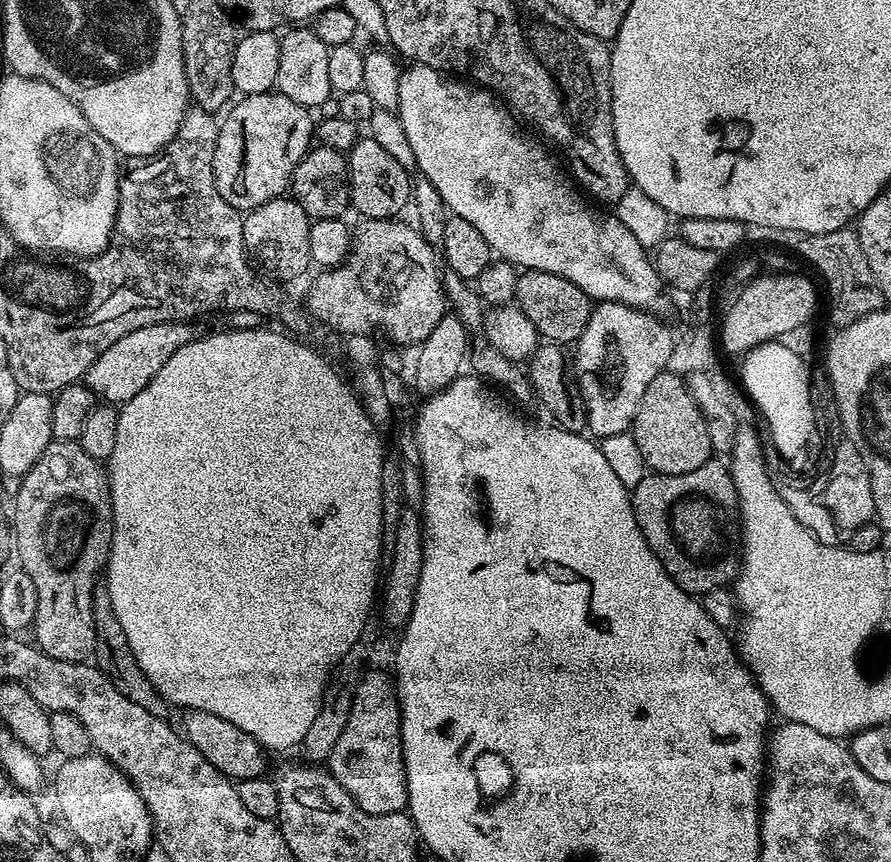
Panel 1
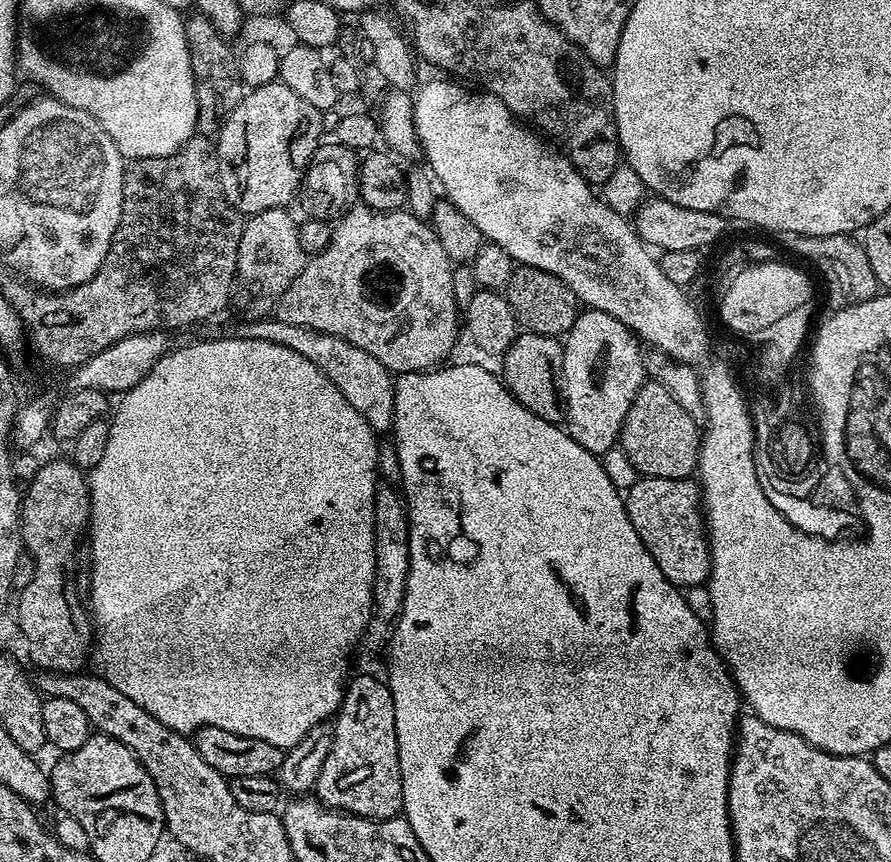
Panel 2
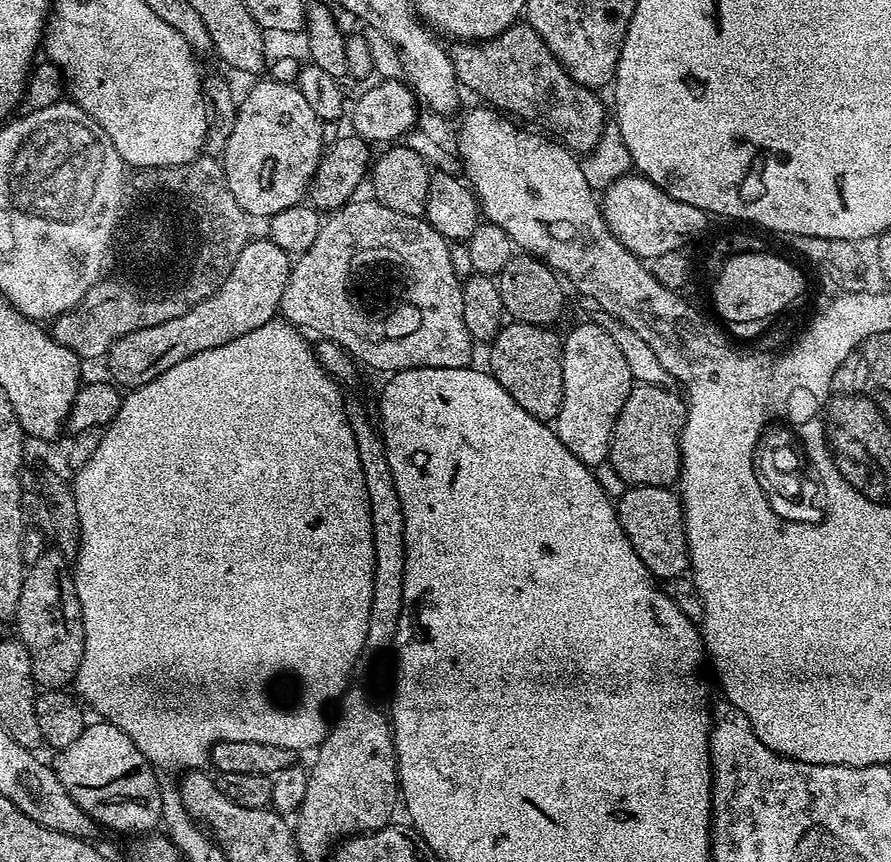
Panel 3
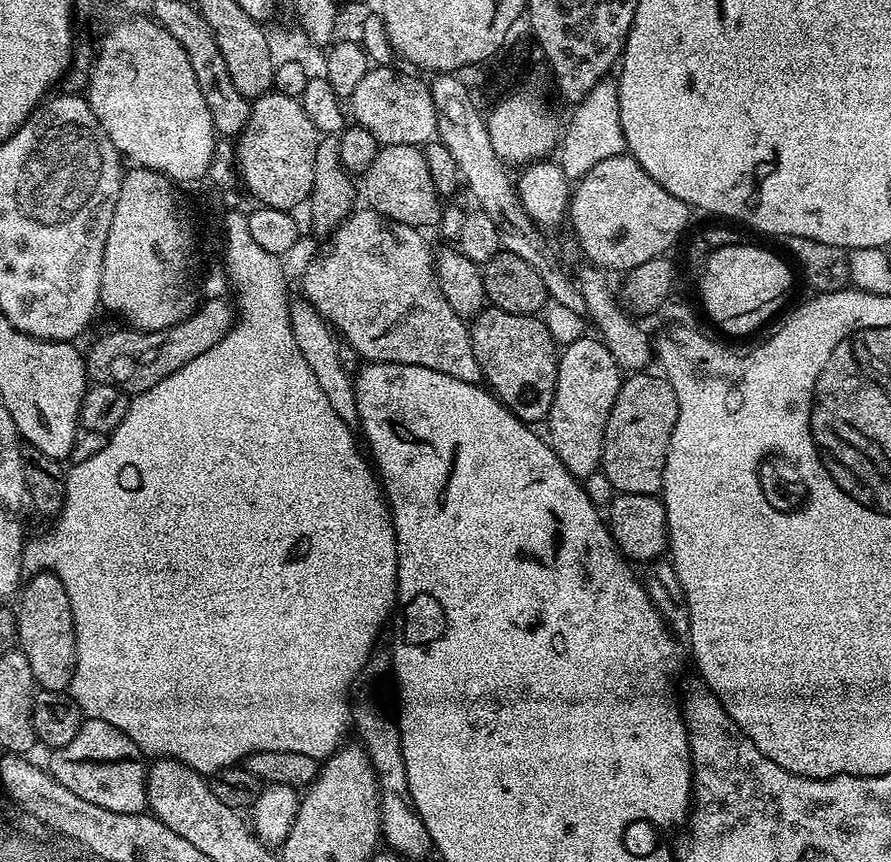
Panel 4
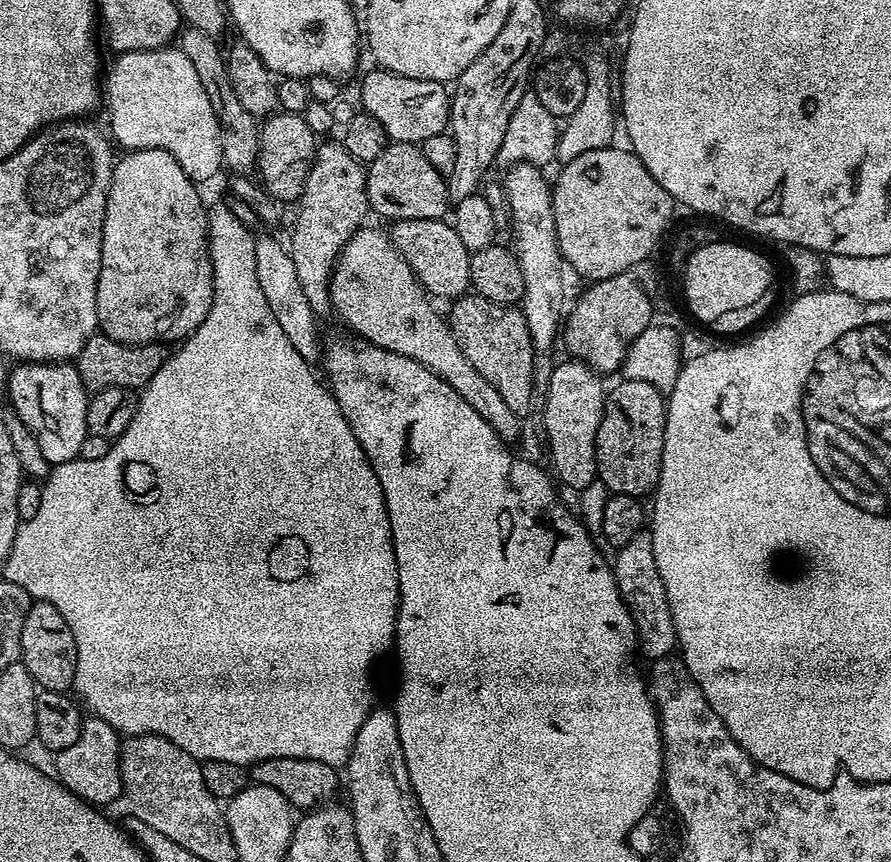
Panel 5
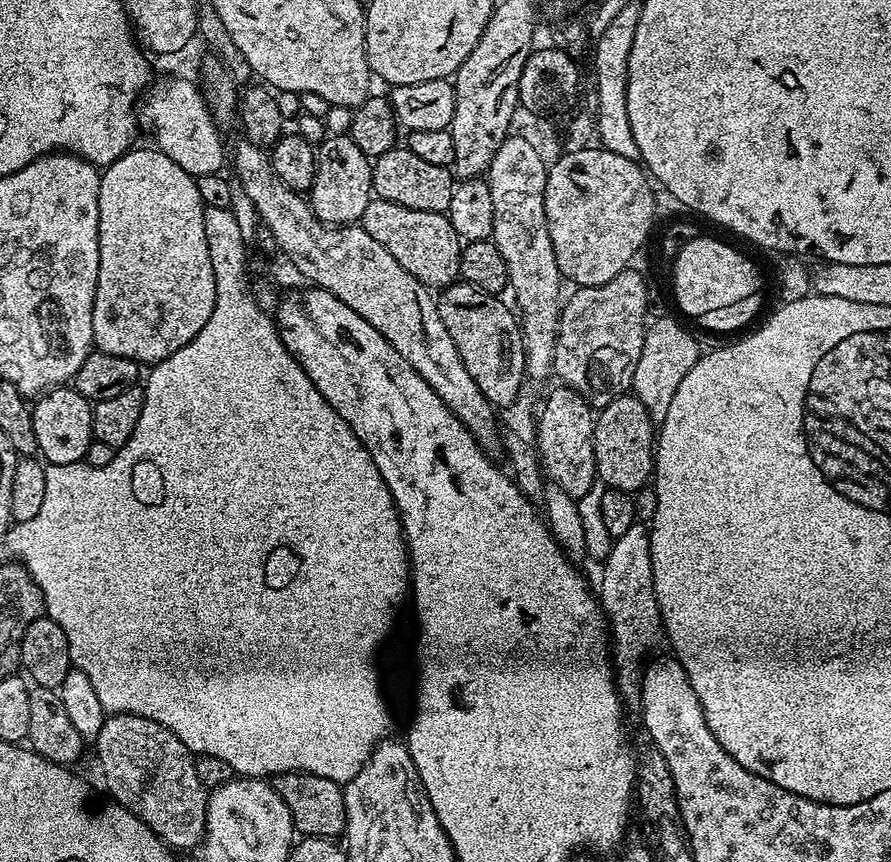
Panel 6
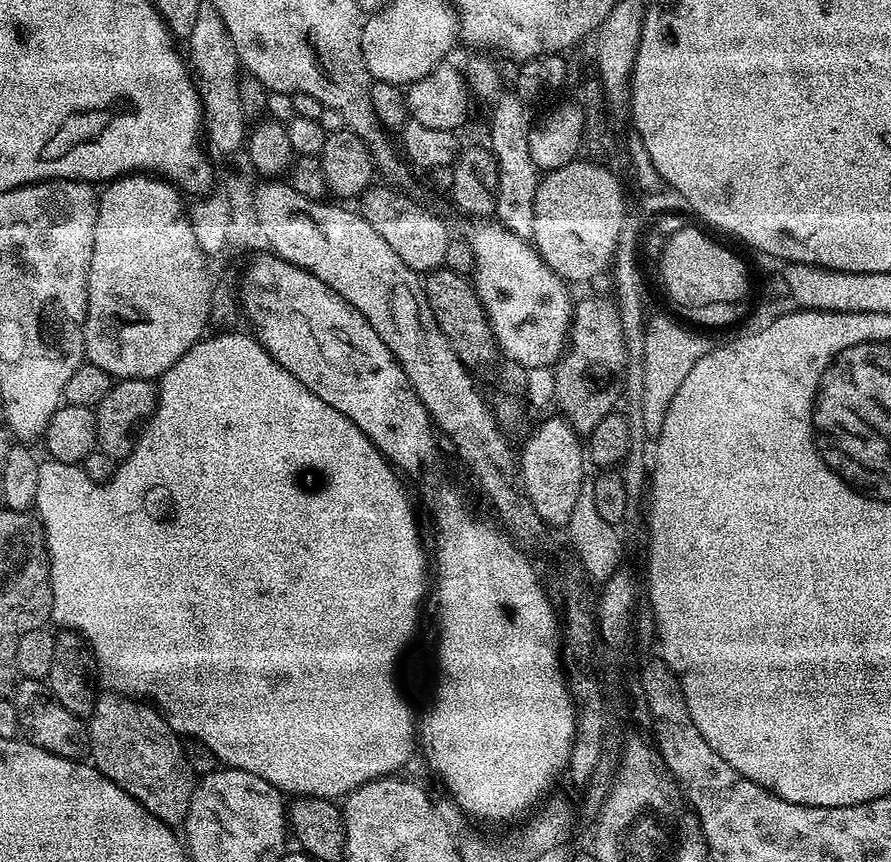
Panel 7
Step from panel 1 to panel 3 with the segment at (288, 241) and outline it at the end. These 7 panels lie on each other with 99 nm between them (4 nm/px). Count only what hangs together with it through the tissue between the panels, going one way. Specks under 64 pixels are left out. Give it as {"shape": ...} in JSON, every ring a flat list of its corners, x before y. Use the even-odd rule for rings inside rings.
{"shape":[[269,238,249,239,232,268,206,299,198,301,193,308,186,310,186,314,178,314,178,318,134,330,110,346,106,363,112,371,111,379,124,390,140,388,146,382,154,382,154,378,166,370,178,366,178,362,186,362,186,358,202,354,202,350,226,346,226,342,242,338,242,334,250,334,250,330,258,330,258,326,266,326,277,319,292,267,290,256]]}

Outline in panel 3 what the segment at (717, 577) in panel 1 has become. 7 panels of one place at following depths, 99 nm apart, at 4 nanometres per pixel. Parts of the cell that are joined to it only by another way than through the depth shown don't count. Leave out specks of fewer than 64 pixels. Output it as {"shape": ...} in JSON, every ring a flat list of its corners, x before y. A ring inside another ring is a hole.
{"shape":[[628,486,615,501,618,522,630,538,630,546,657,581,671,582,689,571,688,543,684,529,684,505,672,488]]}

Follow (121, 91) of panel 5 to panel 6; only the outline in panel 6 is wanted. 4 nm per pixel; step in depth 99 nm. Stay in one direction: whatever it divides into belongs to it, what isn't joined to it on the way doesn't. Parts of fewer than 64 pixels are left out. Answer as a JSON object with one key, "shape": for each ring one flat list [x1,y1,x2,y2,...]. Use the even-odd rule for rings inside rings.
{"shape":[[164,80,161,84,153,83,150,91,147,93,146,99,142,104,142,112,148,115,148,124,152,127,152,136,155,147,166,153,170,158,174,158,174,162,178,162,178,166,182,166,182,170,186,170,186,174,194,177,210,176,215,177,216,171,226,164,226,148,224,152,224,144,220,141,220,132,216,129,218,123,217,117,213,115,205,95,199,87,196,88,188,80]]}

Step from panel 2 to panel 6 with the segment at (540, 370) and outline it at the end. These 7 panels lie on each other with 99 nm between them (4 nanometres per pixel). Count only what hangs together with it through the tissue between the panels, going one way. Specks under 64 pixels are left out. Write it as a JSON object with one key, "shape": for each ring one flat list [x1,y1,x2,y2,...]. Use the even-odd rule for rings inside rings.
{"shape":[[457,282,439,293,436,309,478,390,497,409,505,410,521,399,520,387,526,383,526,375,521,321,500,299,499,295,478,290,472,284]]}

